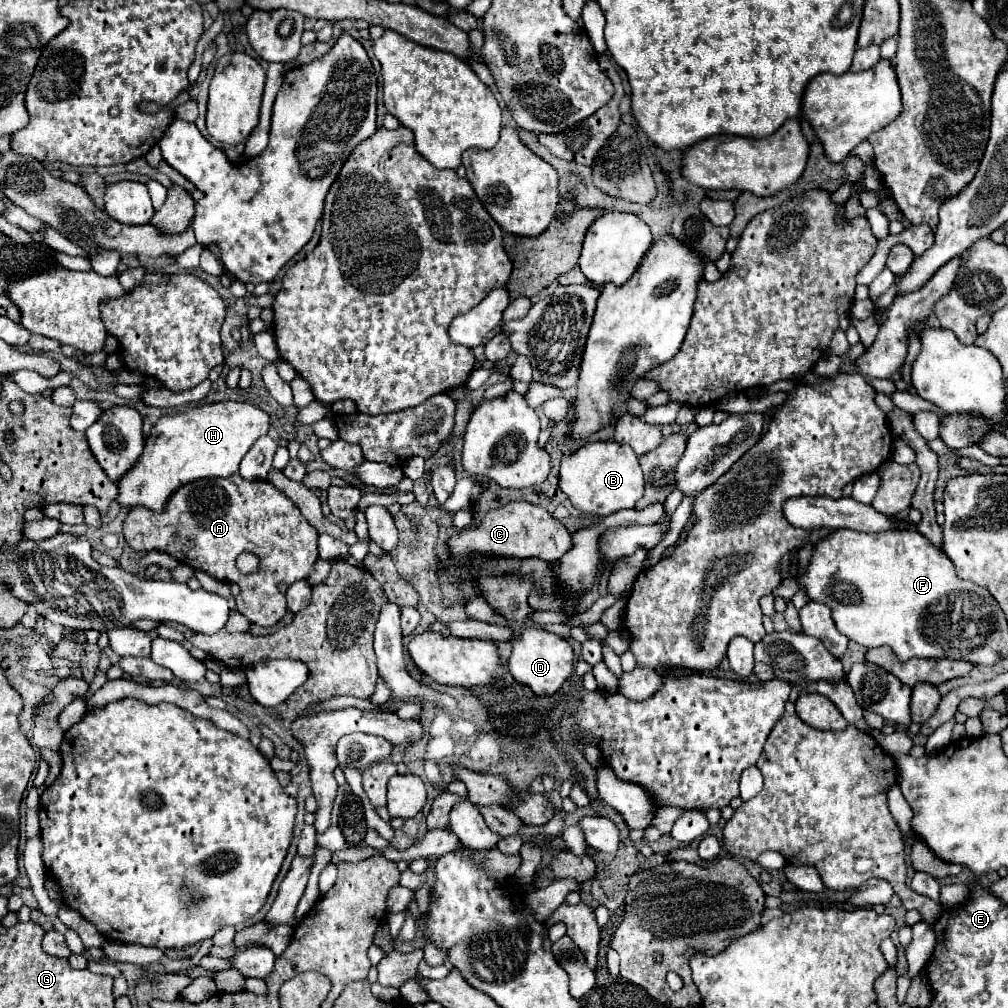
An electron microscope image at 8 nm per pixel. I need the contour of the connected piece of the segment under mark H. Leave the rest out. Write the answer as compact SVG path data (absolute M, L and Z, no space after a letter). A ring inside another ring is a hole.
M218 402L218 404L204 404L198 408L190 408L176 416L162 416L150 430L144 450L136 464L118 478L118 504L122 508L144 506L154 512L162 512L168 498L184 484L200 480L200 478L226 478L238 470L240 460L250 450L250 446L260 438L266 436L270 428L270 416L254 404L246 402Z

